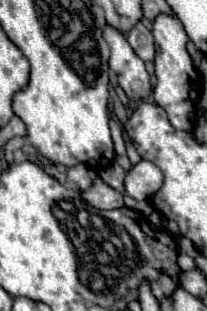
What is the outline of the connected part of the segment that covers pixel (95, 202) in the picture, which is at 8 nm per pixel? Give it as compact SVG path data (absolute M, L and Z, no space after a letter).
M100 177L94 181L94 185L82 193L84 201L90 203L96 209L120 209L124 207L124 197L120 191L112 189L110 185L106 185Z

